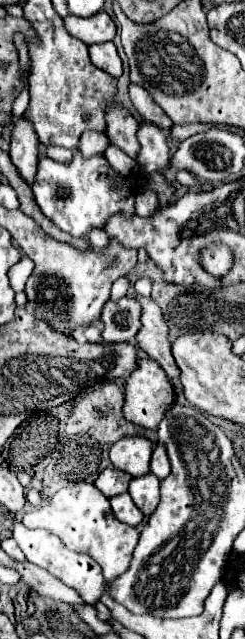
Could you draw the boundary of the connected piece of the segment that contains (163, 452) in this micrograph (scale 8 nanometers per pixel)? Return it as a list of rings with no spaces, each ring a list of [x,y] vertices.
[[[161,443],[155,447],[153,457],[151,457],[151,473],[157,475],[159,479],[165,479],[171,473],[171,465],[169,465],[169,459],[167,459],[167,449]]]

